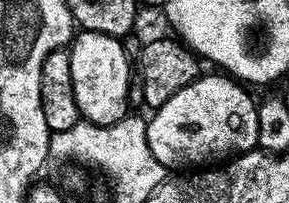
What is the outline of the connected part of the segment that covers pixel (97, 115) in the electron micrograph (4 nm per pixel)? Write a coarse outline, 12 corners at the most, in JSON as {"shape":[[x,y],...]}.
{"shape":[[79,30],[69,44],[79,116],[126,118],[123,40]]}

